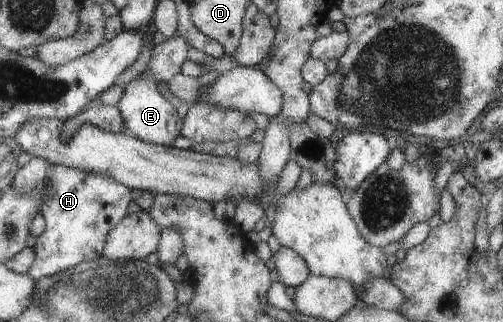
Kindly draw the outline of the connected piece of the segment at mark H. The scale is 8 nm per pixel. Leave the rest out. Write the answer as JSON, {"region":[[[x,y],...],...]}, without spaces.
{"region":[[[52,164],[50,176],[45,181],[48,190],[40,210],[45,218],[45,228],[36,237],[33,246],[35,259],[27,272],[35,281],[73,269],[81,262],[98,260],[104,254],[106,238],[114,226],[124,220],[128,202],[132,200],[130,188],[114,178],[107,179],[104,174],[78,170],[72,166]]]}

